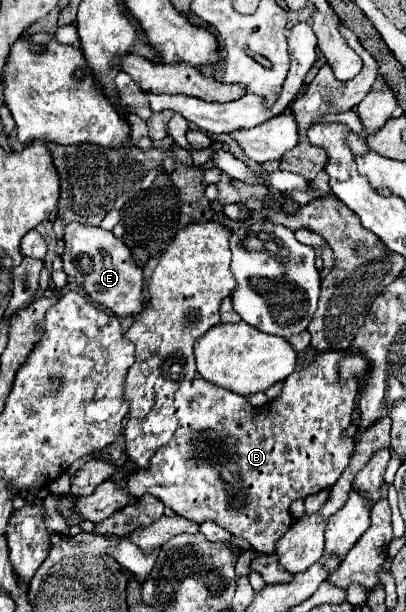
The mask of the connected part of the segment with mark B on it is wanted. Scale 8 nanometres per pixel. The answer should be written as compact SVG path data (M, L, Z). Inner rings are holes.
M345 352L317 354L317 358L305 370L293 372L289 378L285 378L283 394L277 400L267 402L261 408L251 406L247 398L219 388L203 378L183 382L175 392L175 414L179 426L173 442L153 454L149 468L135 470L131 476L127 476L125 486L107 482L101 484L91 496L83 496L83 500L75 498L75 512L85 520L101 522L113 512L121 510L133 496L141 498L143 494L153 494L175 514L195 522L213 520L233 536L245 538L255 552L273 554L275 542L293 524L293 516L289 514L291 502L333 486L353 454L353 438L345 436L345 428L351 422L351 408L355 408L359 386L355 386L355 380L339 380L337 364L343 354Z

